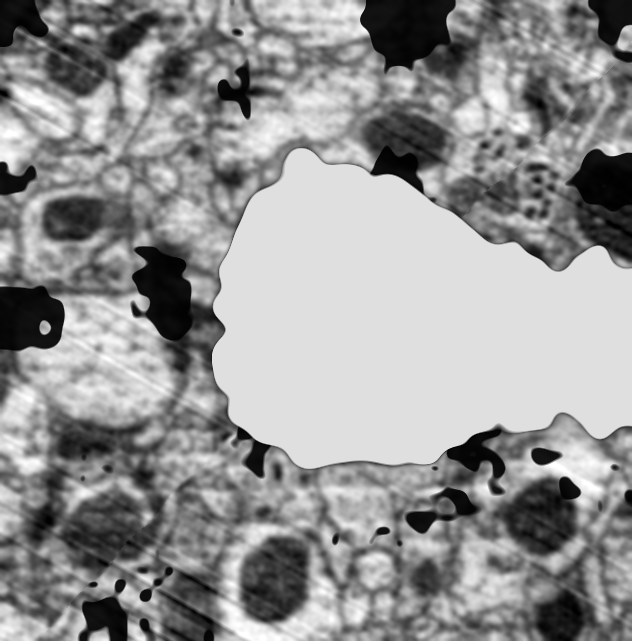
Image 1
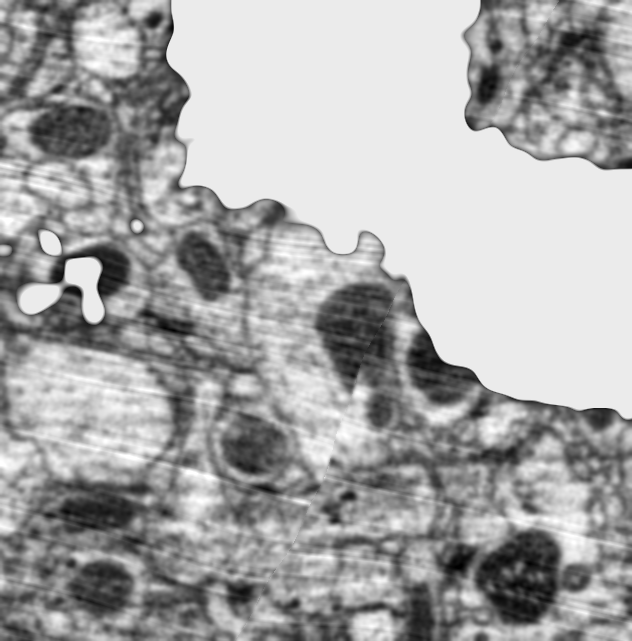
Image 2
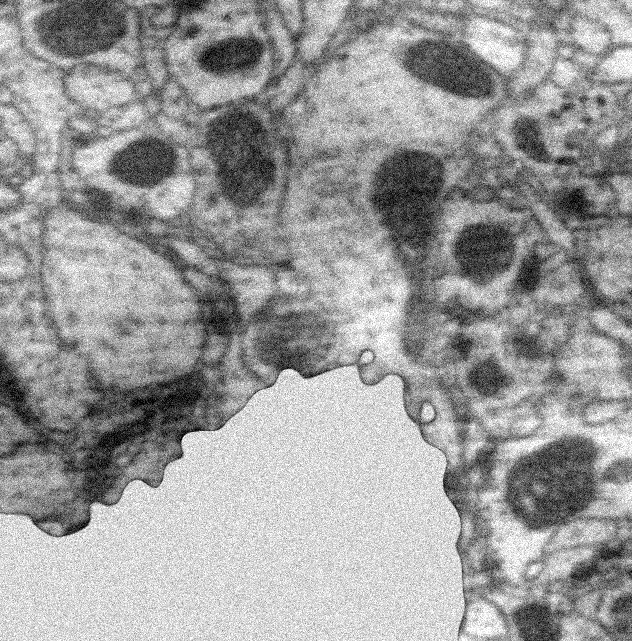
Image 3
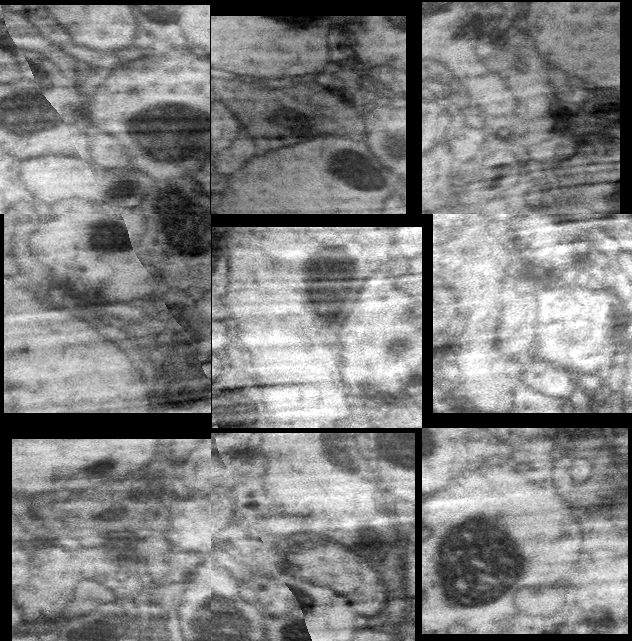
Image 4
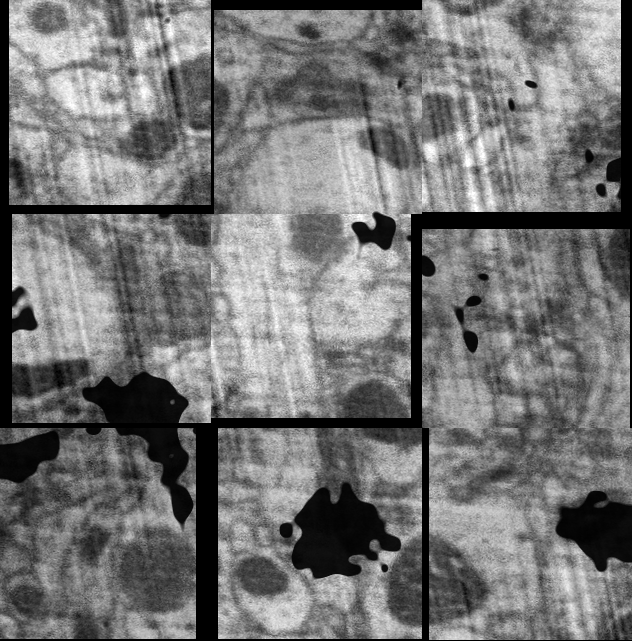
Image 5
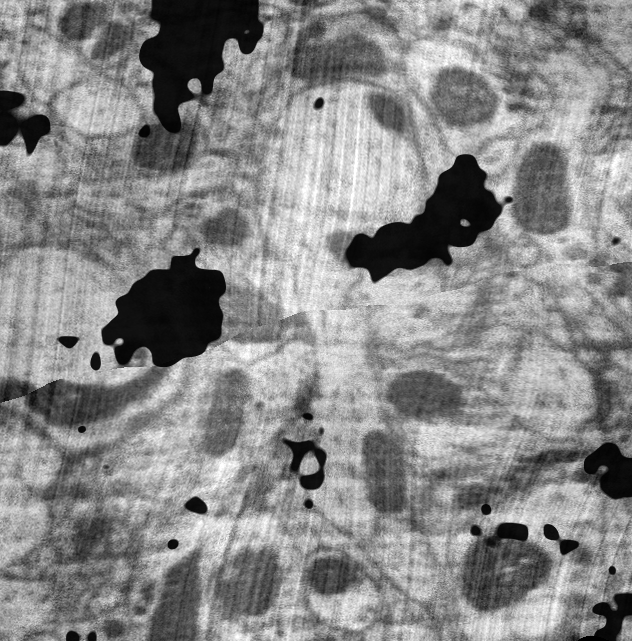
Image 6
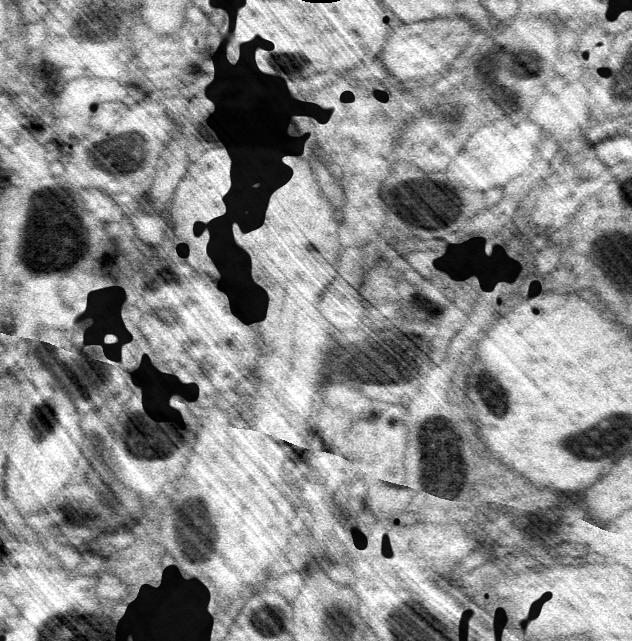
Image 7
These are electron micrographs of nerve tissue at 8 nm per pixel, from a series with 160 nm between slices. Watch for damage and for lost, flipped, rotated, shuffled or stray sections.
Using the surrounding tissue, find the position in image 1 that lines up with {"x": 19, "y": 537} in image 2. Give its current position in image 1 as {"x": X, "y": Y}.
{"x": 29, "y": 475}

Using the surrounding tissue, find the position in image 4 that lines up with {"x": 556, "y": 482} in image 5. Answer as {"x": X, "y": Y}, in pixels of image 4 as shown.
{"x": 576, "y": 462}

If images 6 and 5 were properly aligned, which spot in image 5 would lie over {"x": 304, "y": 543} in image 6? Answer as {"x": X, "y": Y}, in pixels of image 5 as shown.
{"x": 235, "y": 546}

